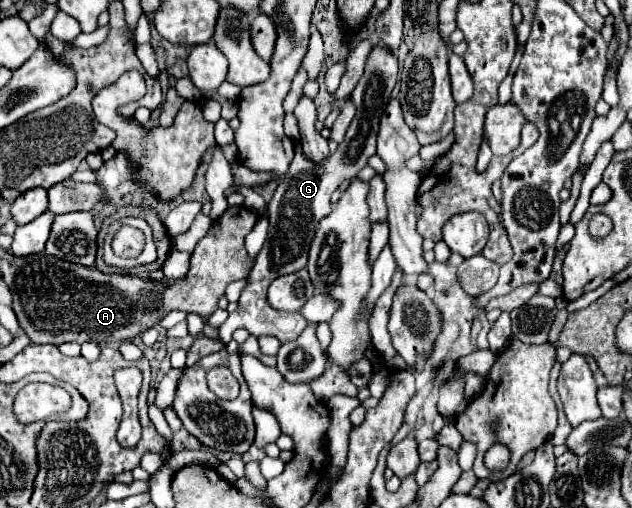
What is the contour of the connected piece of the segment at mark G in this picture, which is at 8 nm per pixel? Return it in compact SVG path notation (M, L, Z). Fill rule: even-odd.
M375 45L373 51L369 53L365 73L359 79L357 87L353 89L353 103L357 107L357 115L353 117L353 123L349 125L349 131L345 135L345 141L329 155L329 159L317 167L311 163L301 149L295 151L295 157L291 161L289 171L283 175L279 187L275 189L273 199L267 205L269 211L269 235L259 251L249 283L243 289L239 297L239 309L227 317L227 321L219 329L219 339L227 345L231 341L231 335L235 329L247 329L251 335L261 337L261 335L273 335L281 343L287 343L289 339L297 339L301 331L309 325L301 313L283 313L275 311L267 303L267 287L271 285L273 279L299 271L307 265L307 253L309 245L313 241L313 235L317 231L317 223L331 211L331 193L345 181L345 179L355 179L357 173L367 165L369 157L375 155L375 141L377 141L377 131L379 131L379 119L391 99L391 91L397 83L397 57L389 53L387 49Z

